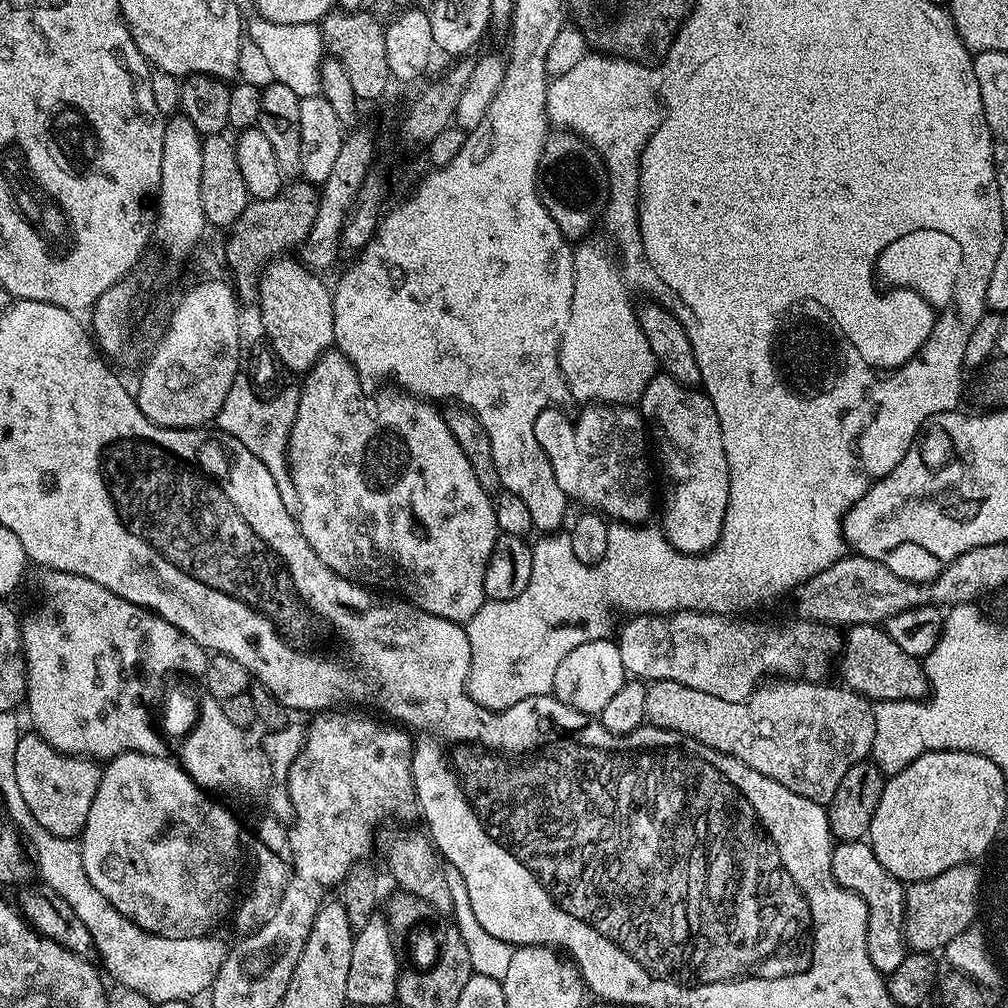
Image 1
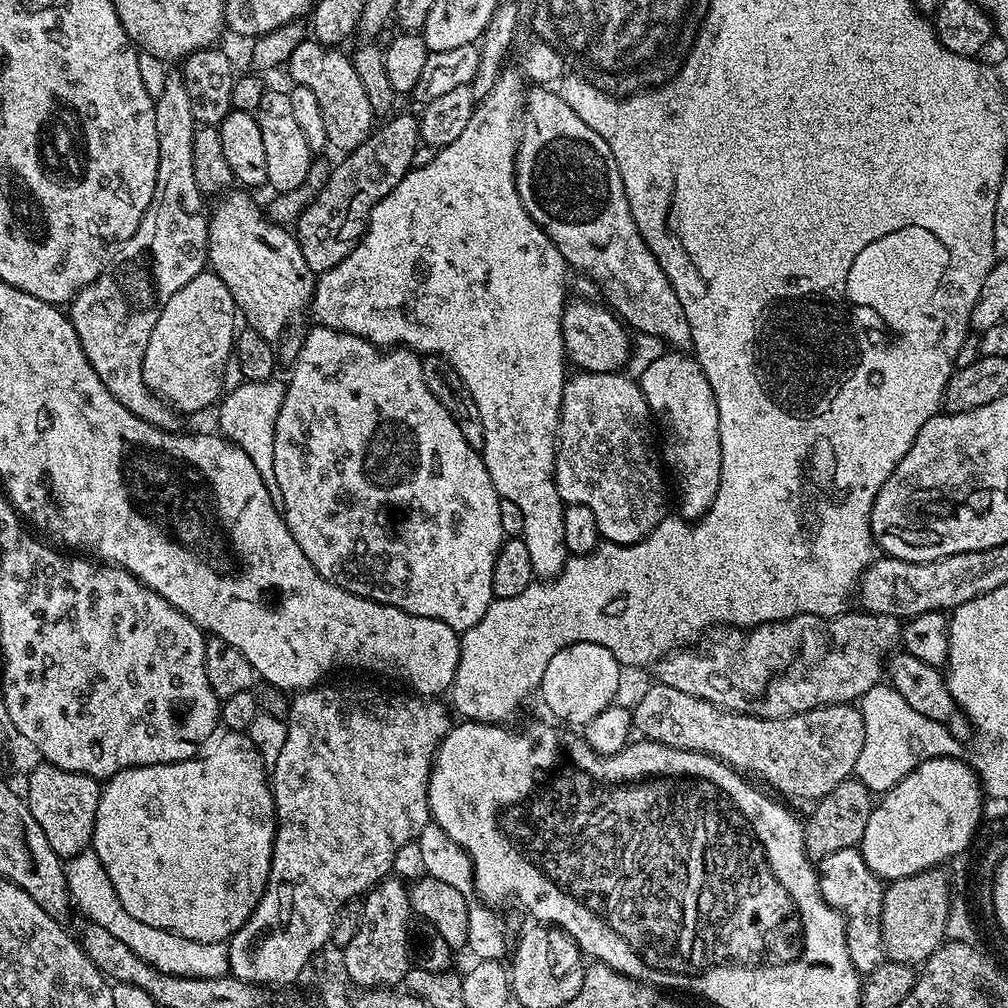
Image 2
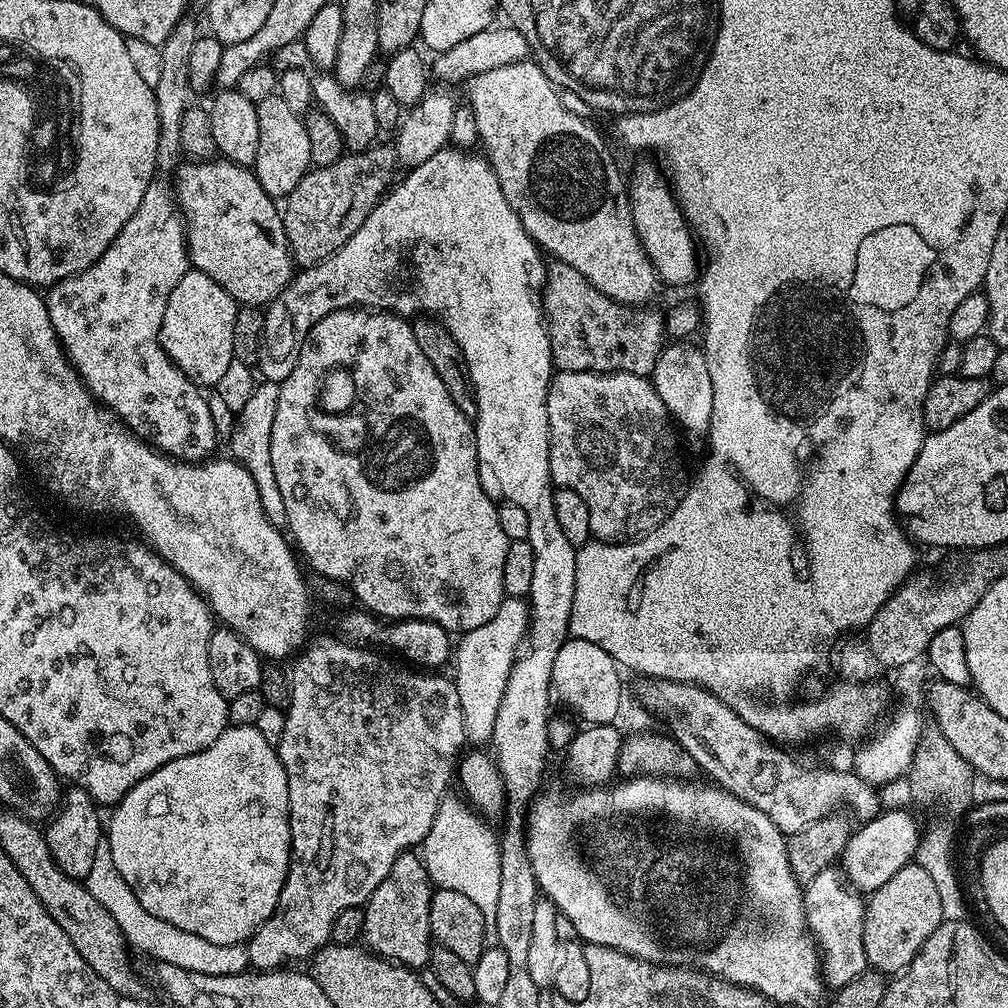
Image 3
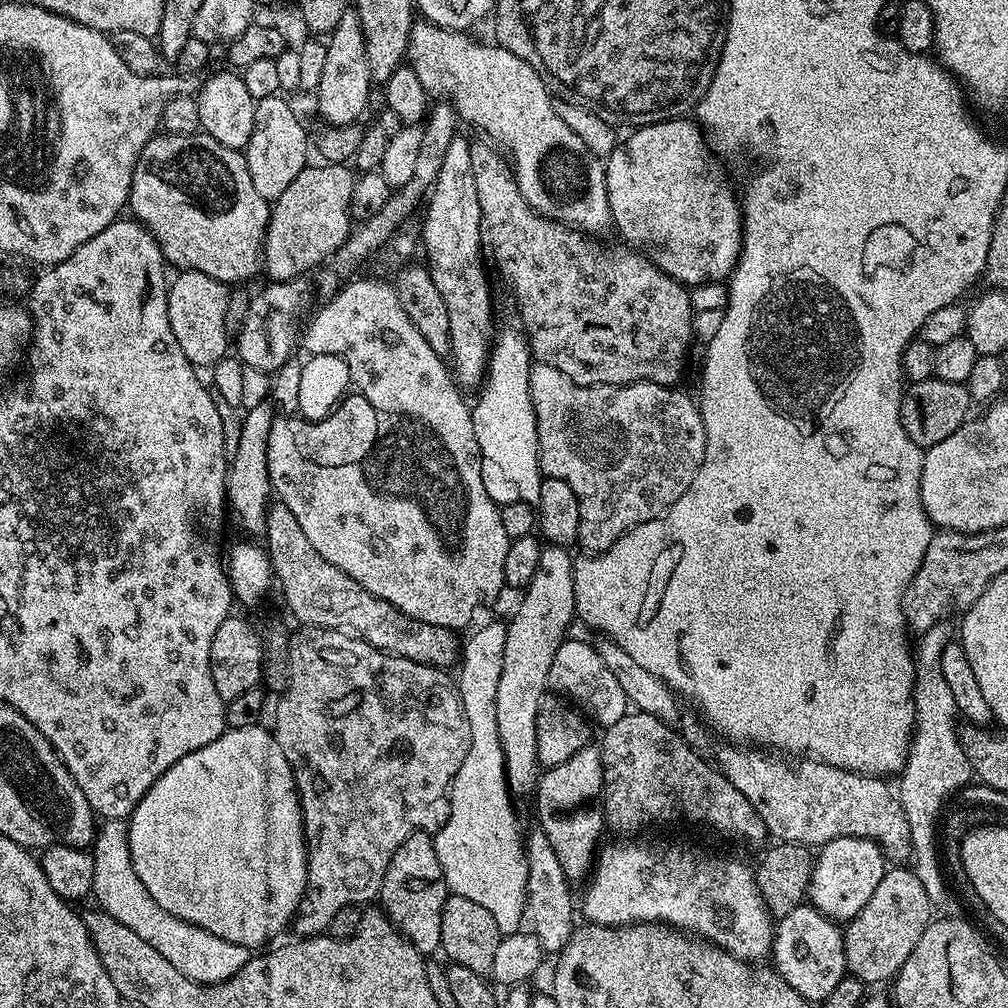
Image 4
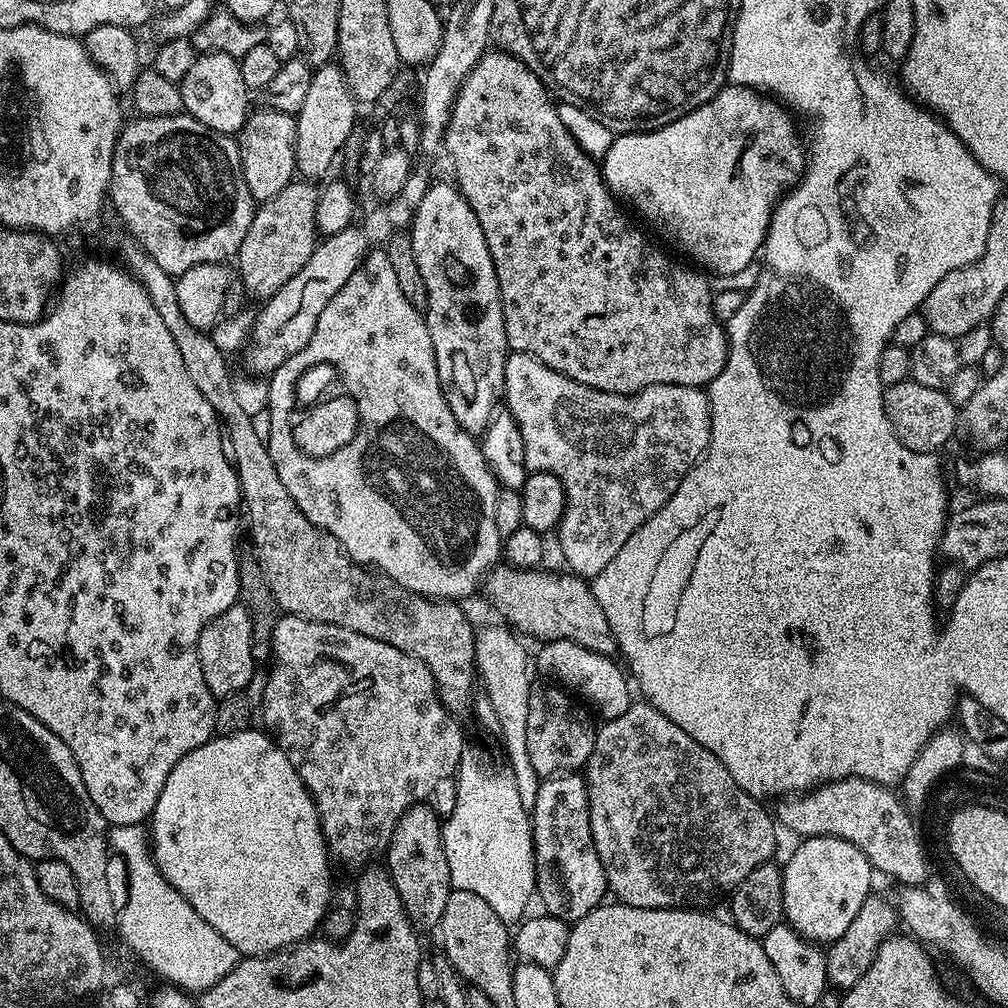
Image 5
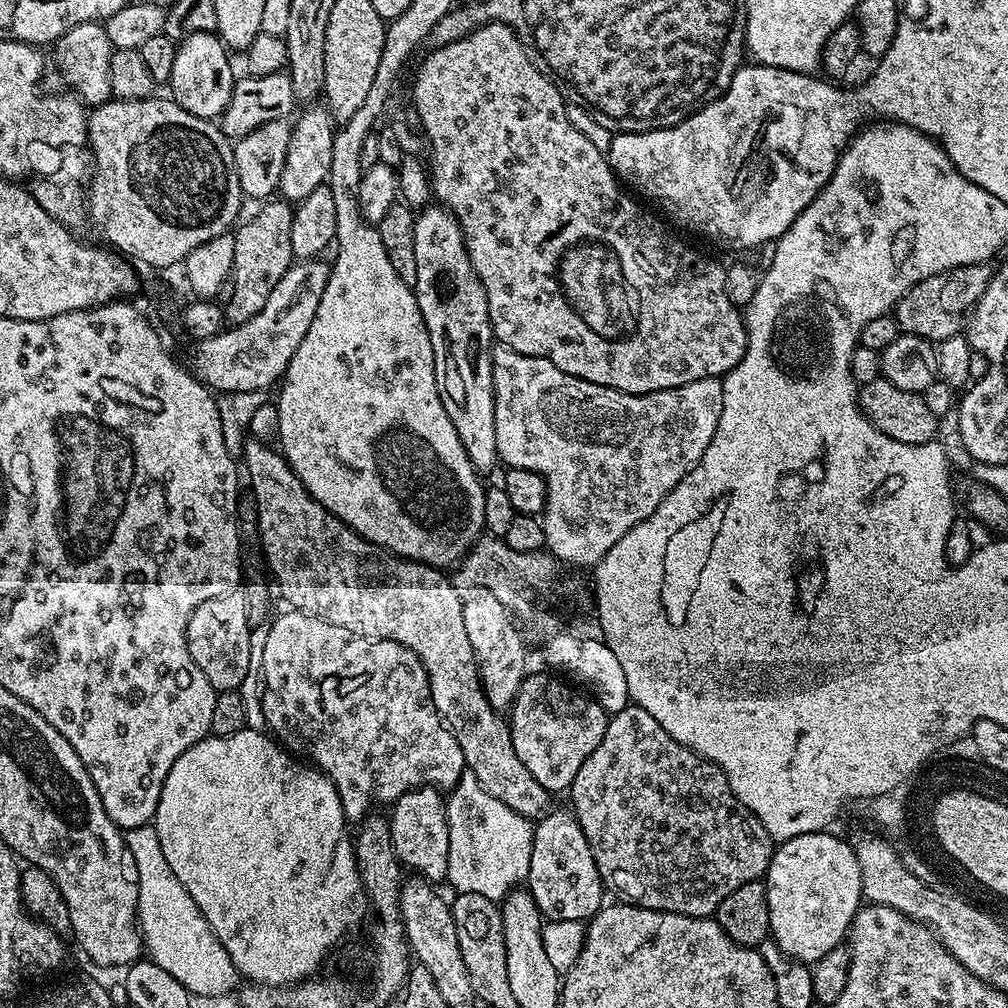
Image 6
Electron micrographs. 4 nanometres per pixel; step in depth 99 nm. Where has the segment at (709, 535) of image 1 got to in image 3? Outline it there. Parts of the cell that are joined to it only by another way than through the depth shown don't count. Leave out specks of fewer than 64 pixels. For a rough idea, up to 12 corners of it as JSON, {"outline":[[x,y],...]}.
{"outline":[[669,343],[650,379],[673,421],[704,438],[714,386],[703,347]]}

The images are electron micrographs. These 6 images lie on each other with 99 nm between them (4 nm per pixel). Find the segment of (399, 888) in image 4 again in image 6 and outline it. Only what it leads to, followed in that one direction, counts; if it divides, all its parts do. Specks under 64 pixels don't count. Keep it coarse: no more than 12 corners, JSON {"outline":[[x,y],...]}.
{"outline":[[425,786],[391,805],[401,865],[433,882],[448,875],[446,800]]}

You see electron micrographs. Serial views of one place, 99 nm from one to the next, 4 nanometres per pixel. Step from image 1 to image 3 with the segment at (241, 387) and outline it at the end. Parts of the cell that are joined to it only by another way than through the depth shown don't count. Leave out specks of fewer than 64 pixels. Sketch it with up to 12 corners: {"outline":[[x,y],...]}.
{"outline":[[261,381],[235,417],[231,457],[246,466],[262,510],[283,517],[270,459],[279,385]]}

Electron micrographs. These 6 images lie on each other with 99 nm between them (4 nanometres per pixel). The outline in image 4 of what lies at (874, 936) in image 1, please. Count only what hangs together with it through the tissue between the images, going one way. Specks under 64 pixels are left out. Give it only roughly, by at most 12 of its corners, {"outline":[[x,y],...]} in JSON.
{"outline":[[811,903],[774,924],[771,963],[819,1002],[846,975],[844,933]]}

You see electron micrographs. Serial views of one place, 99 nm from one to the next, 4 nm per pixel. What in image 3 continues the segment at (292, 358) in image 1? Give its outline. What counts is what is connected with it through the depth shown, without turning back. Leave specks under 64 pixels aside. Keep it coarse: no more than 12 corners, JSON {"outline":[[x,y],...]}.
{"outline":[[223,158],[175,169],[191,267],[267,306],[294,261],[277,201]]}

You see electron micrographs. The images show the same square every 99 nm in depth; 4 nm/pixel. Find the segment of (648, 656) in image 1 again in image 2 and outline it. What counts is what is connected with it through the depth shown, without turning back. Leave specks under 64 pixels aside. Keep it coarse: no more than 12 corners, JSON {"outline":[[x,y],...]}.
{"outline":[[798,614],[656,661],[655,679],[781,720],[851,704],[899,616]]}

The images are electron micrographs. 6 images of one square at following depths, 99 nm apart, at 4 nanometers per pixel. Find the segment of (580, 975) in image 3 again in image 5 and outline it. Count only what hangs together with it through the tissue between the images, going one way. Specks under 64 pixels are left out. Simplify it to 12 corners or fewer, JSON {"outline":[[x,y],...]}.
{"outline":[[515,631],[476,632],[476,675],[530,814],[542,779],[526,751],[534,679]]}

